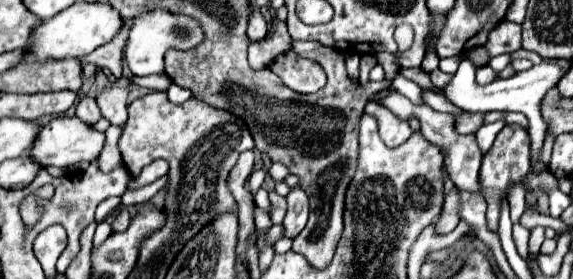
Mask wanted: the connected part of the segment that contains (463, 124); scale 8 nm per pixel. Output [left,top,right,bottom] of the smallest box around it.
[455,112,483,134]

